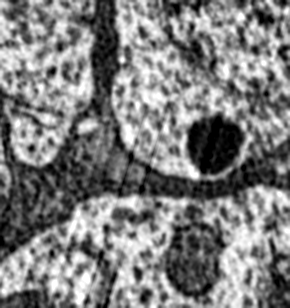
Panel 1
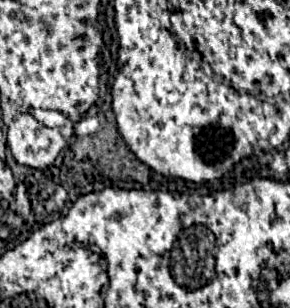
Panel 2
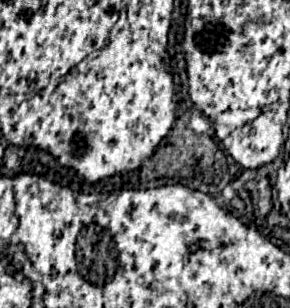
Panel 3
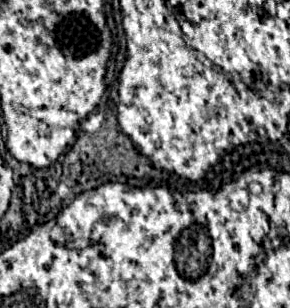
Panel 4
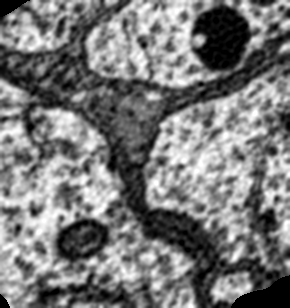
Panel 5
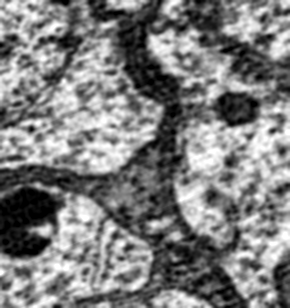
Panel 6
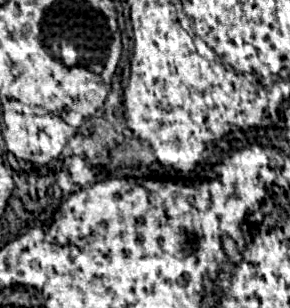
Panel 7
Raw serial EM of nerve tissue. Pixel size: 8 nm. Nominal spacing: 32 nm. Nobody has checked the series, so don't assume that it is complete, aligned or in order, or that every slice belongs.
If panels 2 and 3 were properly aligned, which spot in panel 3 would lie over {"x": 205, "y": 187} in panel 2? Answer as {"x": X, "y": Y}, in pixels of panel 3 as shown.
{"x": 84, "y": 187}

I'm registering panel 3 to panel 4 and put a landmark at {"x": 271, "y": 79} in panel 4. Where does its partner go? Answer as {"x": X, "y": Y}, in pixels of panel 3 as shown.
{"x": 18, "y": 79}

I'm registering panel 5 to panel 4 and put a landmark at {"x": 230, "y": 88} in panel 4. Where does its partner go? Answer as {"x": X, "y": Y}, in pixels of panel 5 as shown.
{"x": 242, "y": 200}

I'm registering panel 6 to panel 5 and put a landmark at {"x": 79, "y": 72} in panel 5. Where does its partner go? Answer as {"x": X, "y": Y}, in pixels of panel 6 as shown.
{"x": 166, "y": 257}

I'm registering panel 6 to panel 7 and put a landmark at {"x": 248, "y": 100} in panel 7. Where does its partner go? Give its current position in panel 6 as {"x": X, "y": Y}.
{"x": 92, "y": 51}

